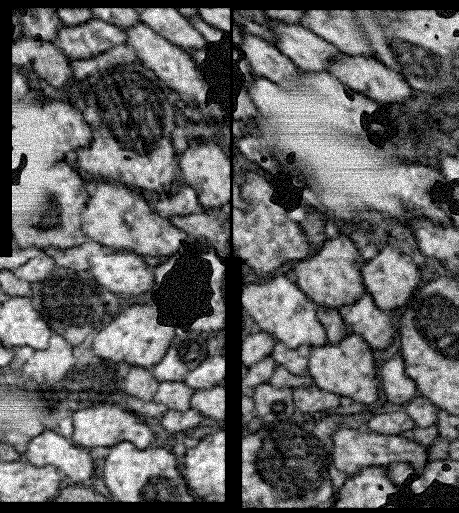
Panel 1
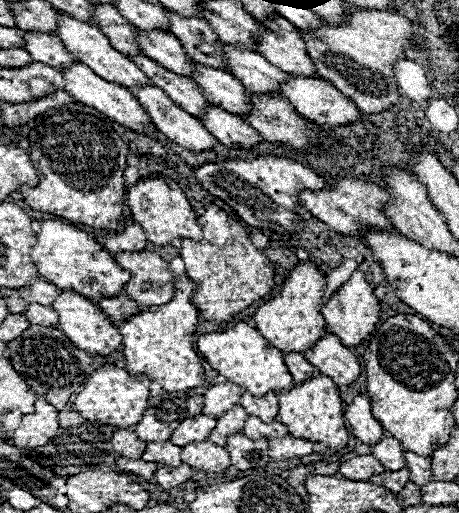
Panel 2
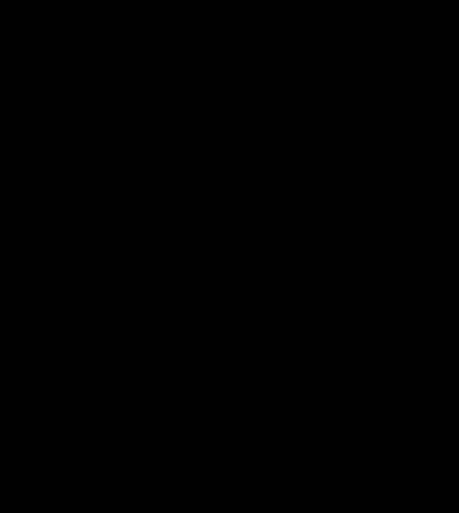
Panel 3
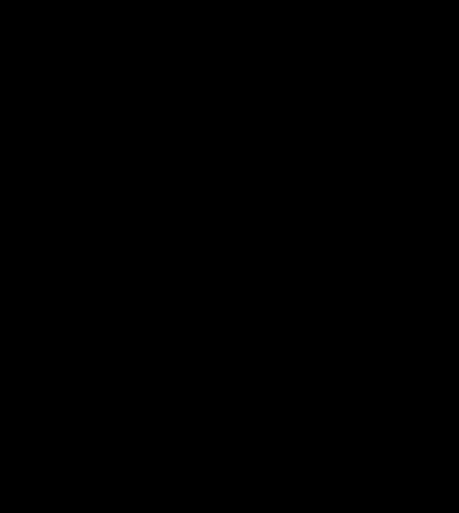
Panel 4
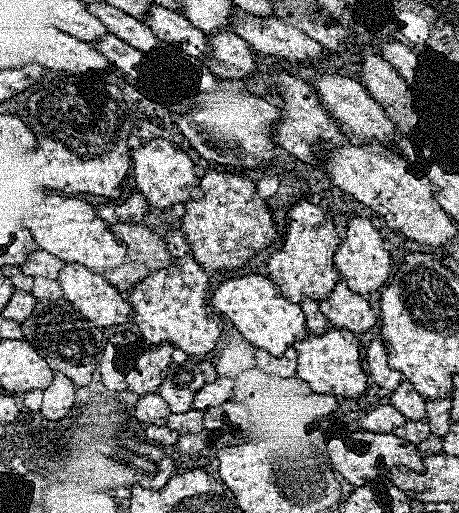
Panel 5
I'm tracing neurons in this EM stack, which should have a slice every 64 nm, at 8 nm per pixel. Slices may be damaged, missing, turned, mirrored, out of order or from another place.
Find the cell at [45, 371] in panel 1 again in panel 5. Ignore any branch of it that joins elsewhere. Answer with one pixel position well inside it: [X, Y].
[59, 400]

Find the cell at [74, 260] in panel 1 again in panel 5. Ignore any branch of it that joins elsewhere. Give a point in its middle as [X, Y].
[42, 289]

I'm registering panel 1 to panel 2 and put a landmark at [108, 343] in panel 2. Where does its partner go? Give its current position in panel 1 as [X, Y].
[137, 282]

